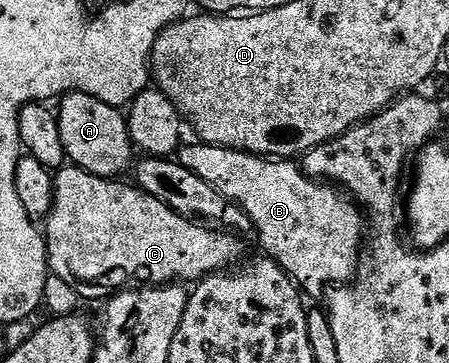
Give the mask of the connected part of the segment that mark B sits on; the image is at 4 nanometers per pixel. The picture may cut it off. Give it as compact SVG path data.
M199 140L193 143L193 146L181 145L178 151L182 168L190 168L194 176L202 176L210 188L217 190L229 203L236 205L237 202L248 213L253 228L260 233L261 244L268 249L265 250L267 257L277 262L309 299L318 297L320 293L321 297L333 284L347 283L357 273L358 259L362 254L360 241L364 238L364 218L356 207L359 205L347 193L341 192L335 185L308 177L292 160L261 158L258 154L212 146Z

